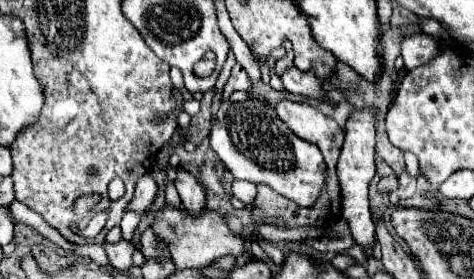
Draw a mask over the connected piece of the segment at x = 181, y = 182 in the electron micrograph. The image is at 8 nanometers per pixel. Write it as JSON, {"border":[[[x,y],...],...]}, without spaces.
{"border":[[[177,167],[177,179],[175,179],[177,193],[181,197],[181,203],[187,211],[199,213],[205,207],[205,191],[199,185],[199,181],[183,167]]]}

